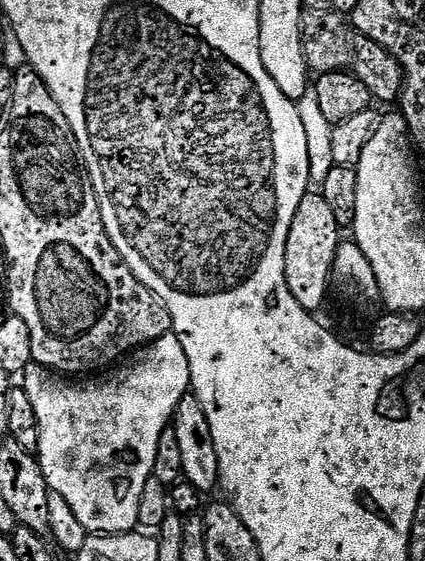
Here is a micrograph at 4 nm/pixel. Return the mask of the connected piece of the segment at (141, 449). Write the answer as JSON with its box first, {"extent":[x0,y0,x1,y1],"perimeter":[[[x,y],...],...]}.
{"extent":[23,331,191,534],"perimeter":[[[171,331],[150,345],[141,346],[128,359],[100,375],[70,379],[32,363],[26,366],[23,379],[25,394],[31,399],[31,407],[35,407],[35,419],[39,423],[39,447],[35,456],[41,462],[50,490],[67,499],[86,534],[134,532],[138,528],[143,487],[147,487],[147,479],[155,475],[153,468],[161,449],[161,436],[164,433],[166,436],[179,403],[191,389],[187,351],[183,351],[183,343],[179,343],[177,334]]]}

